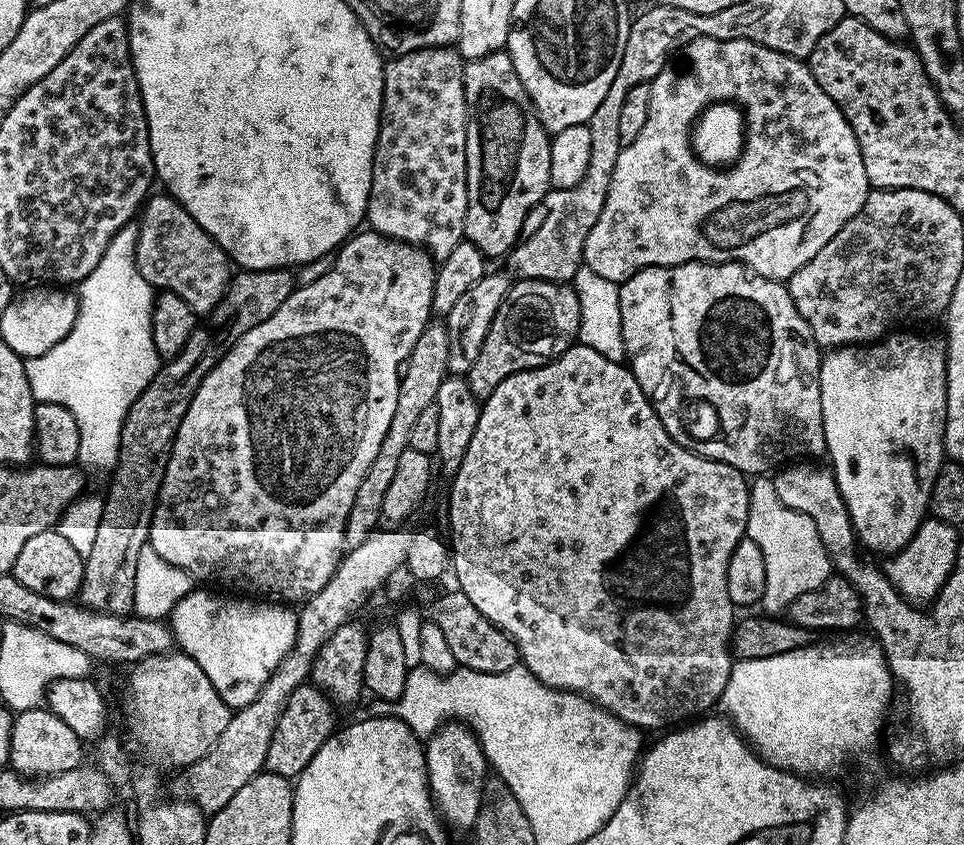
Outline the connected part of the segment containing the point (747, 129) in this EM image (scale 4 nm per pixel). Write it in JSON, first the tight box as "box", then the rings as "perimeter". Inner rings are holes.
{"box":[584,36,870,285],"perimeter":[[[699,36],[680,49],[668,61],[668,65],[650,81],[650,115],[646,117],[646,126],[642,126],[638,138],[623,145],[618,154],[618,162],[614,162],[614,174],[610,178],[610,190],[606,190],[602,214],[598,214],[598,222],[594,222],[590,234],[586,234],[584,264],[594,270],[594,274],[602,274],[602,278],[610,278],[610,282],[619,285],[643,268],[669,268],[695,260],[710,264],[725,264],[732,260],[736,264],[746,265],[751,272],[760,276],[786,282],[799,268],[806,266],[806,262],[810,262],[810,258],[814,258],[814,254],[818,254],[818,250],[822,250],[822,246],[826,246],[826,242],[830,242],[830,238],[834,238],[834,234],[838,234],[838,230],[842,230],[842,226],[846,226],[846,222],[850,222],[850,218],[858,214],[858,210],[862,210],[862,202],[866,202],[869,191],[870,185],[866,178],[866,166],[862,166],[862,150],[858,146],[858,138],[854,138],[850,122],[846,122],[834,98],[830,98],[830,94],[826,94],[826,90],[818,86],[814,74],[803,59],[787,56],[773,48],[755,44],[752,40],[719,40]],[[725,102],[737,105],[744,113],[744,148],[740,151],[739,158],[727,166],[703,164],[692,148],[693,127],[711,104]]]}

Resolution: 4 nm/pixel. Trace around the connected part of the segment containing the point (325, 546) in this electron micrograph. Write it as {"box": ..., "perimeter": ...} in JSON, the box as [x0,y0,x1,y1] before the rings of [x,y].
{"box":[148,230,437,606],"perimeter":[[[360,230],[349,236],[340,245],[332,262],[332,268],[326,269],[317,280],[297,286],[290,298],[286,298],[286,302],[282,302],[282,306],[266,318],[266,322],[258,322],[254,330],[246,330],[246,334],[234,342],[230,351],[212,367],[210,374],[202,378],[178,426],[172,451],[168,453],[160,498],[152,515],[148,543],[158,550],[158,558],[166,558],[170,566],[186,570],[193,581],[205,580],[208,583],[205,585],[219,586],[229,593],[243,594],[248,598],[267,598],[288,606],[300,606],[318,594],[326,582],[330,582],[346,551],[344,531],[350,506],[354,506],[354,494],[358,494],[358,486],[362,478],[366,478],[366,470],[370,470],[370,462],[374,462],[378,455],[378,446],[382,446],[382,438],[386,438],[386,429],[398,407],[398,366],[408,360],[410,350],[414,350],[414,342],[418,342],[422,330],[434,316],[432,299],[437,265],[425,249],[391,240],[371,230]]]}

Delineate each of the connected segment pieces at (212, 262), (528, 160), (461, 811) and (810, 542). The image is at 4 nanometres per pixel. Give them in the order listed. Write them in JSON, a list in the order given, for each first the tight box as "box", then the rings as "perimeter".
[{"box":[136,194,234,314],"perimeter":[[[167,194],[149,195],[143,205],[138,218],[136,265],[153,289],[178,294],[178,298],[197,314],[213,312],[220,305],[234,275],[233,265],[218,242],[214,242],[214,238],[190,218],[187,210]]]},{"box":[464,50,552,258],"perimeter":[[[501,50],[494,54],[486,54],[486,58],[467,61],[464,65],[464,93],[466,94],[466,106],[468,107],[468,129],[466,130],[466,170],[468,171],[468,209],[466,210],[466,222],[464,223],[464,239],[468,240],[486,258],[492,256],[507,257],[516,247],[520,239],[520,231],[534,205],[550,190],[552,179],[550,178],[550,150],[552,142],[550,134],[542,126],[542,122],[536,117],[536,111],[532,100],[526,94],[526,86],[522,86],[522,78],[514,70],[514,62],[509,58],[507,51]]]},{"box":[424,722,490,829],"perimeter":[[[463,722],[445,723],[443,728],[427,739],[424,761],[428,767],[428,791],[443,823],[471,829],[480,810],[484,782],[490,775],[490,765],[478,737]]]},{"box":[746,474,833,613],"perimeter":[[[764,474],[757,475],[748,489],[746,536],[758,542],[758,550],[762,550],[762,558],[766,558],[766,590],[762,601],[762,608],[768,611],[765,613],[783,613],[788,604],[798,598],[798,594],[823,588],[829,583],[833,566],[823,549],[814,522],[806,514],[784,506],[778,500],[769,477]]]}]

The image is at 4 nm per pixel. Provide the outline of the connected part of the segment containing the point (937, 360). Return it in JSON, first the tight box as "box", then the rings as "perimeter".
{"box":[820,330,948,554],"perimeter":[[[904,330],[899,334],[889,335],[879,342],[868,342],[863,346],[845,346],[833,348],[823,353],[820,361],[820,397],[822,398],[822,426],[826,434],[828,447],[827,459],[832,459],[830,469],[836,476],[841,499],[852,519],[853,530],[859,543],[872,552],[895,554],[902,551],[914,538],[918,526],[929,515],[928,503],[932,497],[932,487],[940,473],[940,467],[946,463],[944,450],[944,431],[946,430],[946,366],[948,353],[943,339],[935,340],[932,336],[915,336],[915,331]]]}

